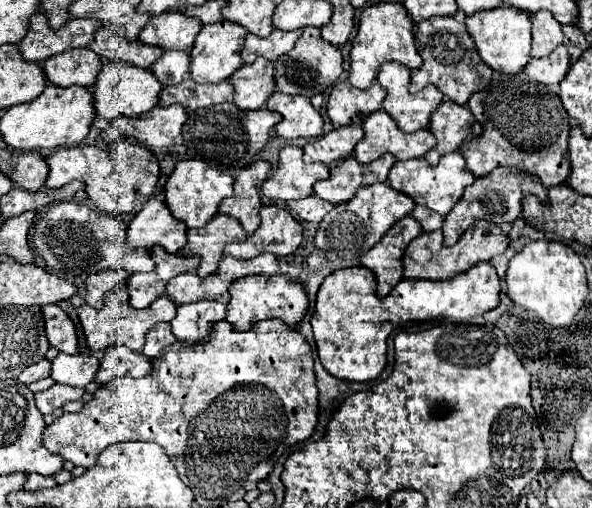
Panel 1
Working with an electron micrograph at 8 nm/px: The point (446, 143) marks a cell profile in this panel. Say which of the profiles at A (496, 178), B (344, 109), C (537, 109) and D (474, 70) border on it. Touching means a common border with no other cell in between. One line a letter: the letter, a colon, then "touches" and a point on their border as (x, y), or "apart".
A: apart
B: apart
C: touches (480, 125)
D: touches (455, 101)

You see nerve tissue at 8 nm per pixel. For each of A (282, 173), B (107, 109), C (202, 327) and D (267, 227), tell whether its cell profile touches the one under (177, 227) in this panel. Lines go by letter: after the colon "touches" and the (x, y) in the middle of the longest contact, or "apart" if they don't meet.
A: apart
B: apart
C: apart
D: apart

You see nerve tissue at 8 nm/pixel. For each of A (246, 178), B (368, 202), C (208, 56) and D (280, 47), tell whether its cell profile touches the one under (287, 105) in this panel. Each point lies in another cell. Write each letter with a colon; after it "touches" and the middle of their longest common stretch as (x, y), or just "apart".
A: apart
B: apart
C: apart
D: apart

